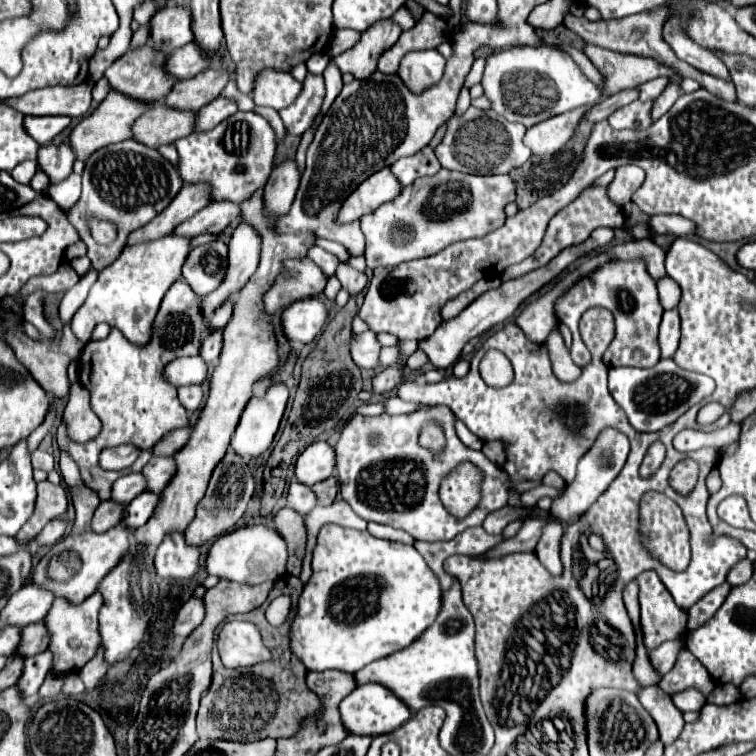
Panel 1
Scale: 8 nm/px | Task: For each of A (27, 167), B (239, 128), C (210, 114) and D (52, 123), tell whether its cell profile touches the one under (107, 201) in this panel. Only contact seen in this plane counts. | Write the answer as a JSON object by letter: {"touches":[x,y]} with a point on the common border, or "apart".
{"A":"apart","B":{"touches":[179,175]},"C":"apart","D":"apart"}

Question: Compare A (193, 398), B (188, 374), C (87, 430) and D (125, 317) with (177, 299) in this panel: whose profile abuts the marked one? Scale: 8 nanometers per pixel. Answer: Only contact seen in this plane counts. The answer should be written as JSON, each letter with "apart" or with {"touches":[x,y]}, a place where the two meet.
{"A":{"touches":[180,402]},"B":{"touches":[170,361]},"C":{"touches":[92,411]},"D":{"touches":[152,324]}}

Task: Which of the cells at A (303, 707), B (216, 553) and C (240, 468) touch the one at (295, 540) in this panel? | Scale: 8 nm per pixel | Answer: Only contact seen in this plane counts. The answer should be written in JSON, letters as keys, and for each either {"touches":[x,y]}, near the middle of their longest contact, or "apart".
{"A":{"touches":[292,575]},"B":{"touches":[285,542]},"C":"apart"}

